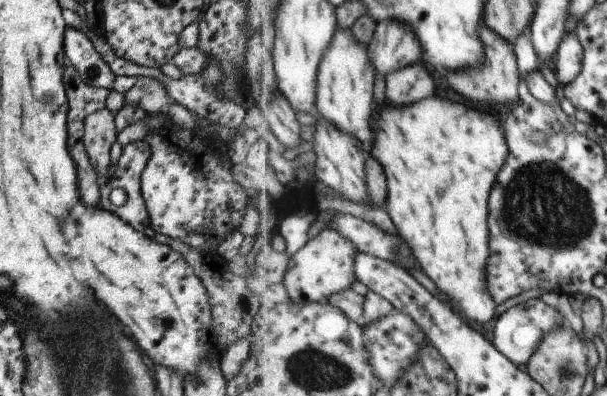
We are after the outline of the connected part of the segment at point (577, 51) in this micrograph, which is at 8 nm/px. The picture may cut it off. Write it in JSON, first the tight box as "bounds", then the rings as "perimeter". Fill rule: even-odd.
{"bounds":[555,32,584,88],"perimeter":[[[566,32],[555,60],[557,84],[563,88],[574,82],[583,71],[584,49],[576,33]]]}

